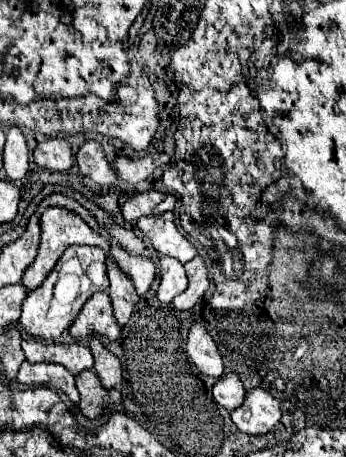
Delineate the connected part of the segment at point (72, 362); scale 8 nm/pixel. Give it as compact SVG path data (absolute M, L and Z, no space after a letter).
M22 341L22 349L26 353L26 359L32 363L58 363L64 365L72 375L78 375L84 369L90 369L94 365L94 357L90 347L82 343L42 343L42 341Z

